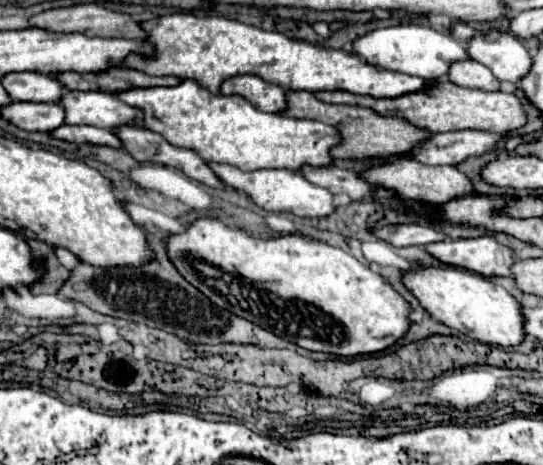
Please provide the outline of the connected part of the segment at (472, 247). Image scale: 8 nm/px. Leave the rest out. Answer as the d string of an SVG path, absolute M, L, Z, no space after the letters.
M493 236L431 242L425 250L443 264L483 276L511 276L511 264L515 262L513 250L499 244Z

